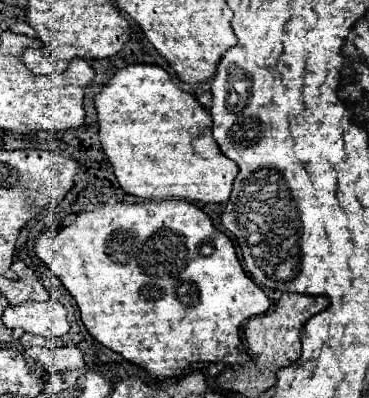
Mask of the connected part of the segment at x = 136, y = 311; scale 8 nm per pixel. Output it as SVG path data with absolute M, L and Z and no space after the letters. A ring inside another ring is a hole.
M148 200L148 202L134 202L134 204L118 202L114 206L112 204L98 204L94 210L86 210L86 212L76 214L76 218L70 226L64 226L56 232L38 234L38 238L34 242L34 252L36 252L36 256L40 256L48 264L48 268L60 278L60 282L72 294L72 298L76 300L76 304L80 308L80 316L82 316L84 326L88 328L88 332L106 348L122 354L128 362L134 362L134 364L142 366L144 370L148 370L148 374L154 378L170 378L170 376L178 374L188 362L224 362L224 364L248 362L250 356L242 348L240 326L248 318L264 314L270 308L270 300L266 298L266 294L242 270L230 238L214 228L208 214L204 214L200 208L196 208L194 204L184 202L184 200L164 200L164 202Z

